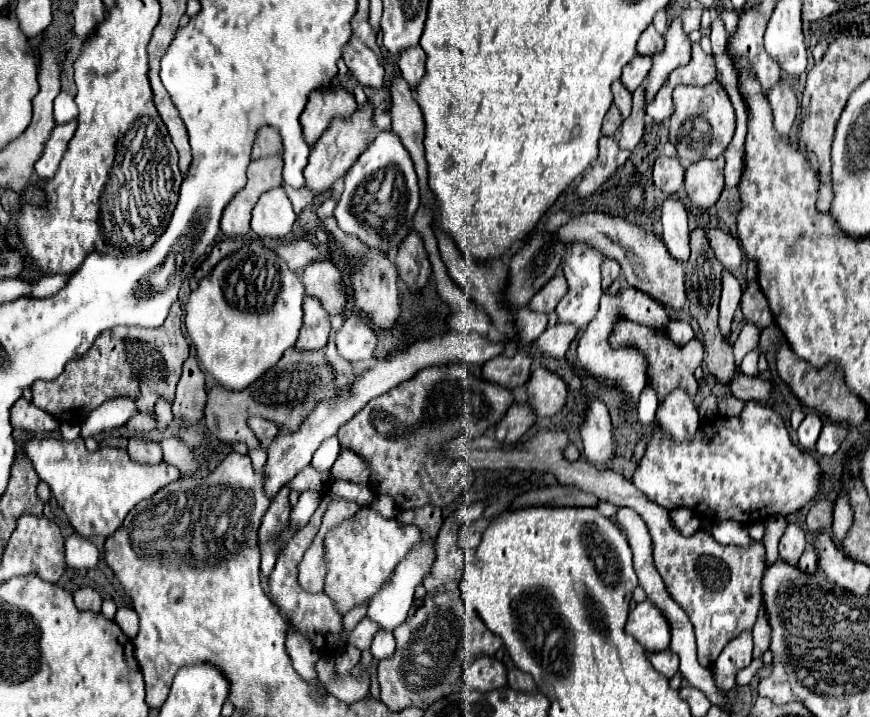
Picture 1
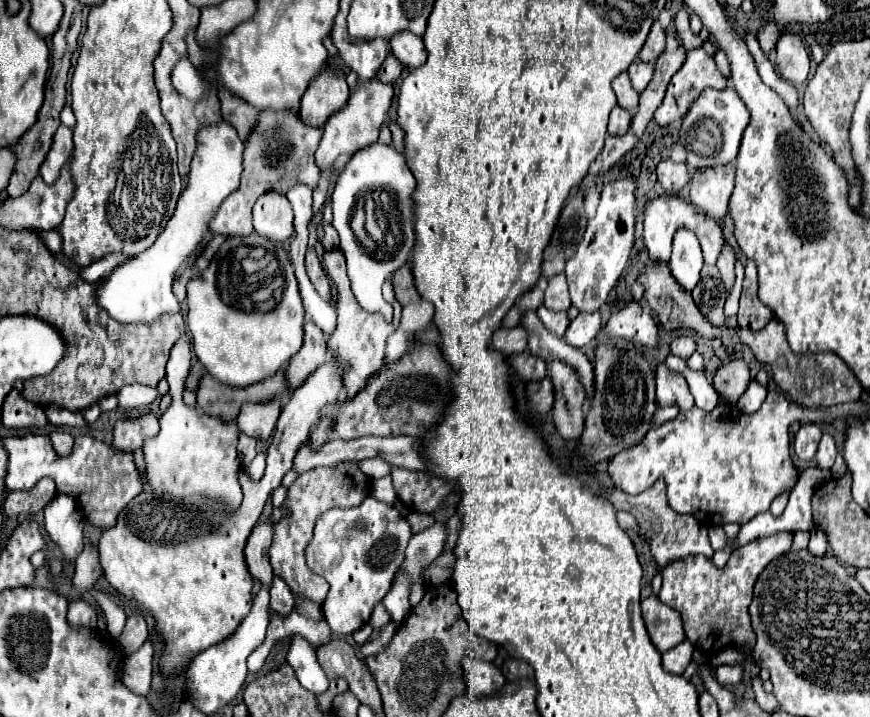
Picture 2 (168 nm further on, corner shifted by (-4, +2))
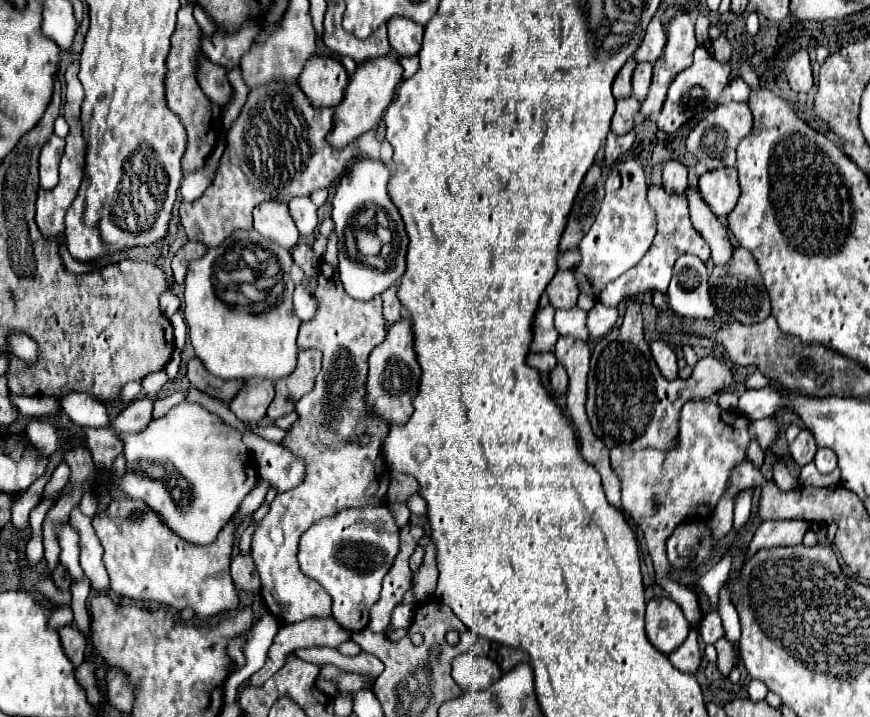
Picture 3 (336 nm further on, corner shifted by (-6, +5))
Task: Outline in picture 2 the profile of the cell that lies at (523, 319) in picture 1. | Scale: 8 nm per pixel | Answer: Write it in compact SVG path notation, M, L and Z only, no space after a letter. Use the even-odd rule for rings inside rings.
M540 306L540 308L536 310L536 314L538 314L538 318L542 320L542 324L544 324L550 332L554 332L554 334L560 336L560 338L566 334L568 322L570 322L570 318L568 318L566 312L552 312L552 310L546 310L544 306Z

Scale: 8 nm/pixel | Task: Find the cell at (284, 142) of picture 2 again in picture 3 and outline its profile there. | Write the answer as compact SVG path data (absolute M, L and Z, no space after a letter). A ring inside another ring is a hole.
M274 81L270 85L254 87L248 95L242 113L238 115L238 119L234 121L234 125L226 135L226 149L220 159L216 181L194 203L180 205L180 223L184 225L190 241L200 241L206 243L208 247L214 247L216 243L222 243L222 239L226 239L238 229L252 229L252 209L262 201L282 199L282 203L288 203L292 197L310 195L316 189L330 187L348 167L348 163L360 155L356 143L340 151L338 149L330 151L330 145L328 143L324 145L326 133L332 129L332 115L334 109L330 107L314 109L296 83Z

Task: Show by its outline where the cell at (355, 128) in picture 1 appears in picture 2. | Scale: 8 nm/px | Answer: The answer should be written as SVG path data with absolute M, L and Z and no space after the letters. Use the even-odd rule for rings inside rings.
M378 78L368 80L368 82L358 80L358 86L350 92L348 104L342 110L338 110L336 114L332 114L328 118L328 122L324 124L324 134L322 134L320 146L316 150L316 164L320 166L320 170L332 168L334 160L340 154L352 156L358 150L362 150L368 144L374 144L378 140L378 132L380 132L380 126L384 124L390 104L392 104L392 96L394 96L392 84L384 84Z

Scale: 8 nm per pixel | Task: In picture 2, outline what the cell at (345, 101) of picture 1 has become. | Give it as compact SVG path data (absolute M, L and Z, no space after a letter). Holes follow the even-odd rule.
M340 68L320 70L312 82L308 82L308 88L300 100L300 118L304 124L322 128L326 120L346 106L350 96L346 74Z

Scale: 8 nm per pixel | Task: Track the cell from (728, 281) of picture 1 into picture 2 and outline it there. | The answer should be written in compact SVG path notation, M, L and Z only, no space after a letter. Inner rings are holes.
M724 242L724 250L720 252L720 258L718 258L716 266L718 266L718 270L720 270L720 274L722 274L722 280L724 280L724 284L726 284L728 290L732 290L732 286L734 286L734 278L736 278L734 262L736 262L734 248L732 248L728 242Z

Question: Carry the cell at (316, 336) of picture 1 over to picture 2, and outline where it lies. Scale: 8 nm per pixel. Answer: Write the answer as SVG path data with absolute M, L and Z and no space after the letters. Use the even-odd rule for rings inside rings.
M312 322L304 324L304 344L300 352L290 360L288 368L284 370L288 390L294 392L298 386L304 384L304 380L320 368L328 360L326 356L326 336L320 328L316 328Z

